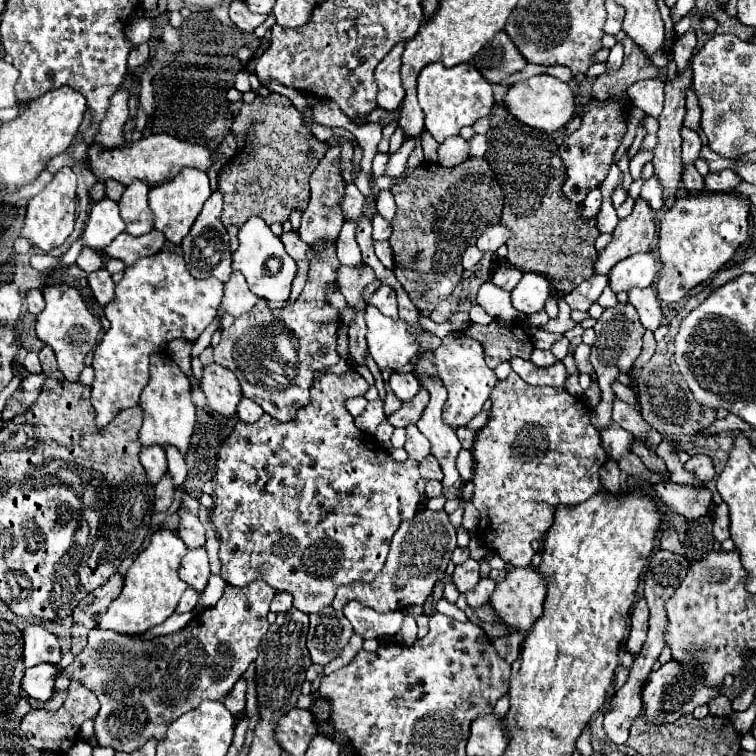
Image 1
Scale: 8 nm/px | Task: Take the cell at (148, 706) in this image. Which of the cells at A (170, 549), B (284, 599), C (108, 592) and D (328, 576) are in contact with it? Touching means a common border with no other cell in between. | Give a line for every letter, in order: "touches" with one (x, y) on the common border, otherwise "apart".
A: touches (117, 632)
B: touches (271, 601)
C: touches (86, 640)
D: touches (252, 582)

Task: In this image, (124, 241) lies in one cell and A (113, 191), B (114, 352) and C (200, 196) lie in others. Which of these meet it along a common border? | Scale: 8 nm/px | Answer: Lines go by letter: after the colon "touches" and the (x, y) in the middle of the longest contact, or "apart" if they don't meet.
A: apart
B: touches (143, 257)
C: touches (161, 232)

